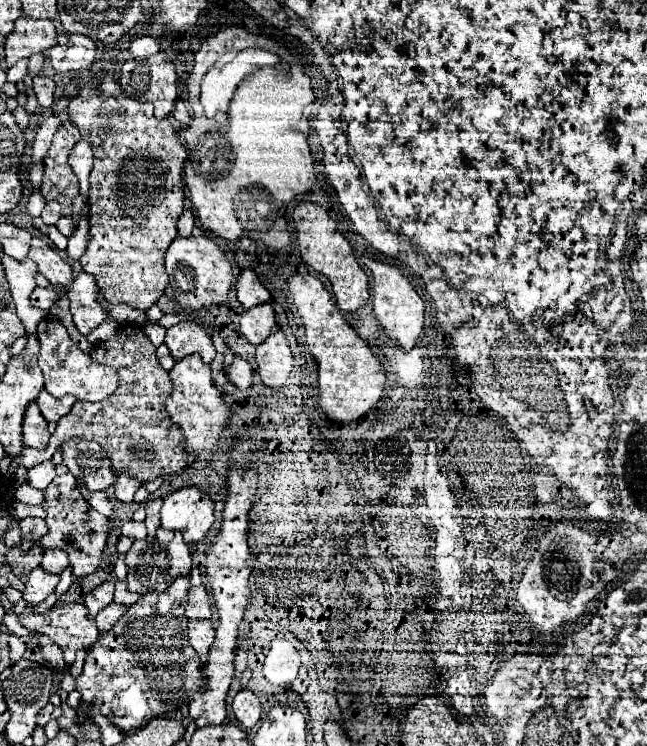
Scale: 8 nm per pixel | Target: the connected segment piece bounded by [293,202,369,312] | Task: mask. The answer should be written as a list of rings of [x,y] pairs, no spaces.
[[[299,202],[293,210],[293,220],[295,220],[295,230],[297,230],[297,242],[299,242],[299,252],[305,264],[309,264],[315,272],[323,274],[329,278],[333,284],[333,294],[337,298],[337,306],[345,312],[355,312],[361,306],[367,304],[369,300],[369,284],[367,276],[357,264],[349,242],[341,236],[337,230],[335,220],[329,216],[329,212],[315,202]]]

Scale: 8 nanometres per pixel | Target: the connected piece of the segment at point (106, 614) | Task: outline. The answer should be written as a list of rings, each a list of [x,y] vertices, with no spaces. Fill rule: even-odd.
[[[109,604],[107,608],[103,608],[99,614],[97,614],[97,618],[95,618],[95,622],[97,622],[97,628],[101,630],[101,632],[109,632],[111,628],[113,628],[113,624],[125,614],[125,610],[127,610],[127,606],[123,606],[123,604]]]

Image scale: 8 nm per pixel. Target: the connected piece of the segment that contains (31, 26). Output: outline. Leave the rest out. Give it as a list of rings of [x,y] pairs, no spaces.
[[[21,16],[5,38],[5,64],[13,66],[31,54],[43,54],[57,44],[57,30],[53,20],[35,20]]]

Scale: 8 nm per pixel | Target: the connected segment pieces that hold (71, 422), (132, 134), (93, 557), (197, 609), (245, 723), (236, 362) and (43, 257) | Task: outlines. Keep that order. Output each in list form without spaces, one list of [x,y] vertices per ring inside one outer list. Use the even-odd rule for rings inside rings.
[[[137,324],[119,326],[111,340],[101,342],[91,350],[91,357],[119,372],[119,388],[101,402],[77,400],[71,412],[57,422],[47,448],[37,450],[25,446],[18,456],[19,462],[24,467],[31,468],[51,459],[65,440],[85,438],[95,440],[101,448],[105,448],[117,474],[127,472],[139,482],[149,482],[161,474],[175,474],[177,470],[181,470],[187,464],[183,434],[169,420],[169,414],[165,410],[165,398],[173,390],[173,386],[169,382],[169,372],[159,364],[155,346],[149,342],[143,328]]]
[[[103,70],[87,80],[79,88],[79,94],[69,104],[71,122],[81,134],[91,134],[93,146],[93,172],[91,172],[91,230],[89,246],[81,256],[81,266],[85,272],[93,274],[101,286],[105,300],[111,304],[127,304],[135,310],[147,310],[163,294],[169,278],[165,274],[165,250],[169,242],[177,236],[177,218],[183,212],[183,166],[185,166],[185,146],[179,142],[173,126],[167,120],[155,120],[151,104],[139,104],[121,92],[119,82],[109,70]],[[99,80],[101,92],[93,92],[91,84]]]
[[[69,472],[63,476],[55,476],[51,480],[51,484],[45,488],[45,500],[41,502],[41,506],[47,512],[45,524],[49,528],[49,532],[45,536],[41,536],[41,540],[39,540],[41,550],[49,550],[49,548],[65,550],[69,554],[73,580],[81,580],[81,578],[89,576],[91,572],[95,572],[99,568],[101,554],[103,554],[103,548],[109,538],[111,520],[105,518],[103,514],[97,514],[85,502],[75,478]]]
[[[191,586],[185,610],[187,610],[185,612],[187,618],[193,618],[193,620],[211,618],[211,604],[209,604],[209,598],[203,586]]]
[[[239,690],[231,702],[231,708],[235,718],[247,730],[251,730],[261,718],[261,702],[251,690]]]
[[[235,356],[233,362],[225,368],[227,378],[231,384],[235,384],[237,388],[247,388],[253,382],[253,370],[247,364],[247,360],[243,360],[241,356]]]
[[[33,238],[29,248],[29,258],[37,262],[39,272],[53,284],[53,286],[67,286],[73,280],[73,270],[67,260],[63,260],[43,238]]]

